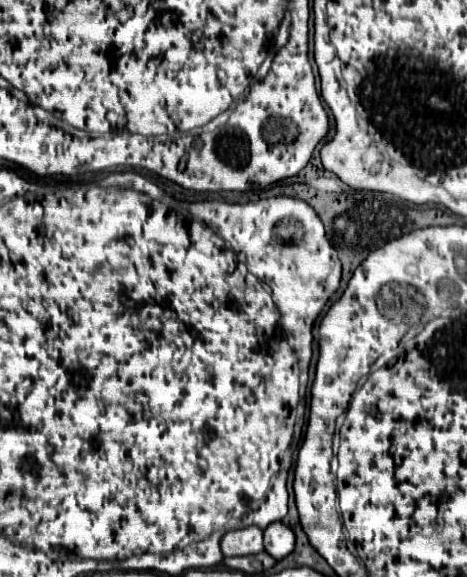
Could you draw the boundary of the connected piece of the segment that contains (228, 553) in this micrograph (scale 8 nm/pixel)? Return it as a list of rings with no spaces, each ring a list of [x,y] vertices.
[[[245,527],[229,531],[221,539],[223,555],[225,557],[243,557],[243,555],[255,555],[263,551],[263,529],[259,527]]]

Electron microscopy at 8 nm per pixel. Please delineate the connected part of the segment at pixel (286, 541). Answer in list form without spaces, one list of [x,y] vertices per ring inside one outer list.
[[[271,523],[271,527],[265,529],[265,551],[275,557],[283,559],[287,557],[295,547],[295,535],[291,527],[285,523]]]

